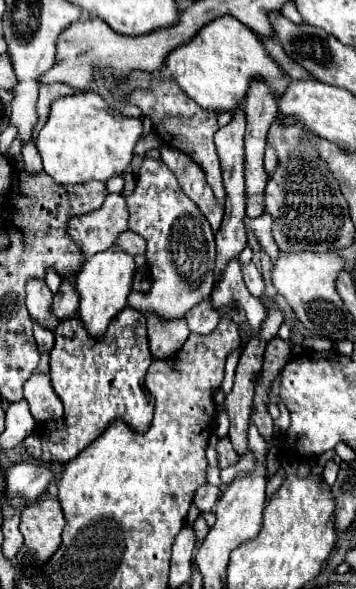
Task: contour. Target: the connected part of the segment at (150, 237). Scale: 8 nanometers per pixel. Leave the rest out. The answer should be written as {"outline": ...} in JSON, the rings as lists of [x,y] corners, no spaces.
{"outline":[[[144,157],[144,163],[138,171],[138,185],[134,193],[126,199],[130,209],[128,227],[142,235],[148,243],[146,261],[152,277],[152,289],[148,295],[132,291],[128,305],[148,315],[148,309],[154,309],[164,319],[184,317],[196,303],[204,301],[214,287],[214,263],[216,263],[216,245],[210,223],[198,211],[196,203],[184,195],[172,169],[152,157]]]}

